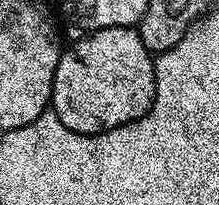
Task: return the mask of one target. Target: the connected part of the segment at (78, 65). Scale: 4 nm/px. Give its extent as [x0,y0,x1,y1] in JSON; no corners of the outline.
[51,27,157,135]

